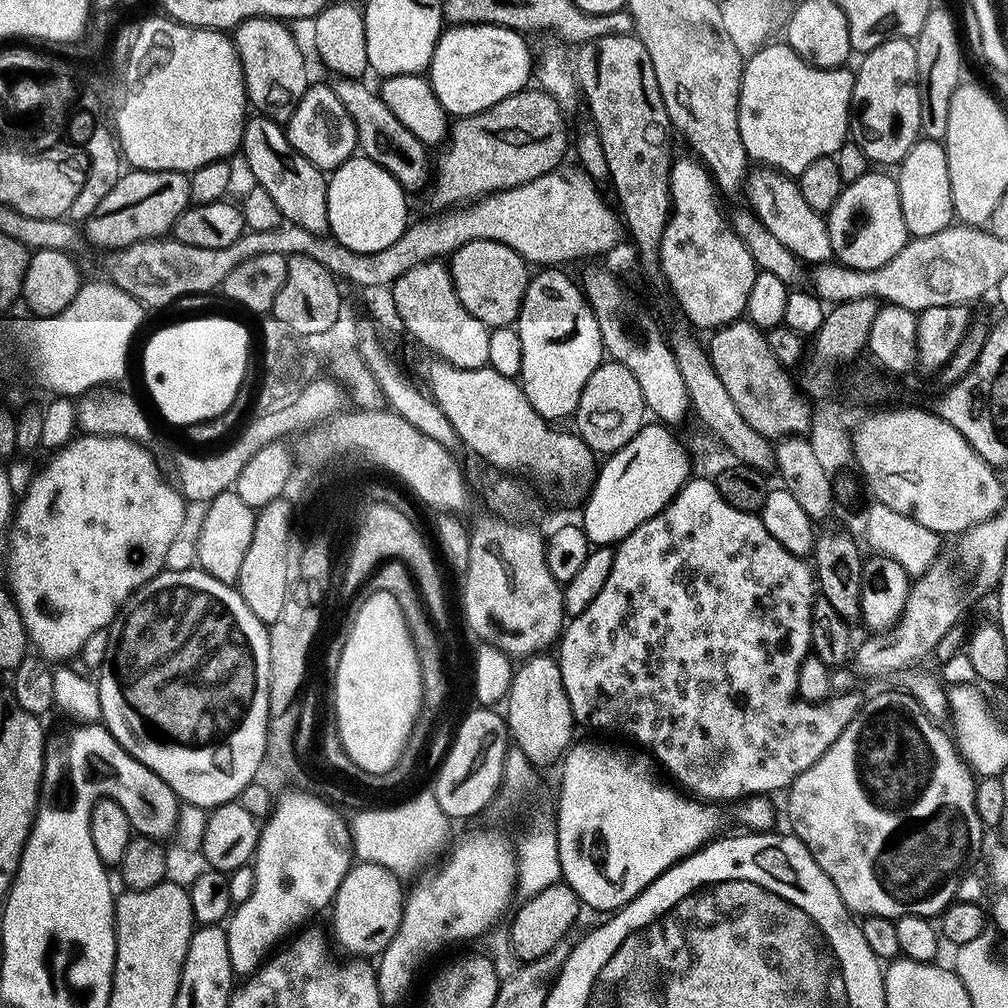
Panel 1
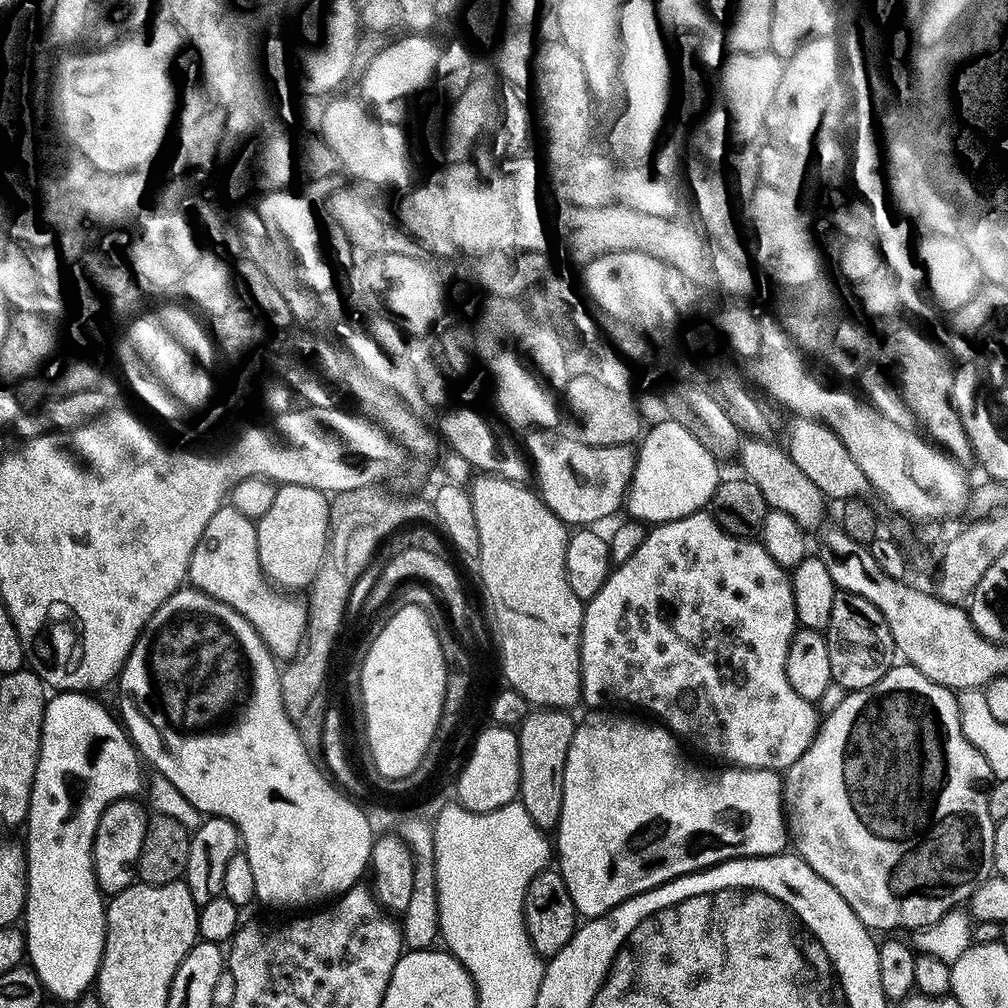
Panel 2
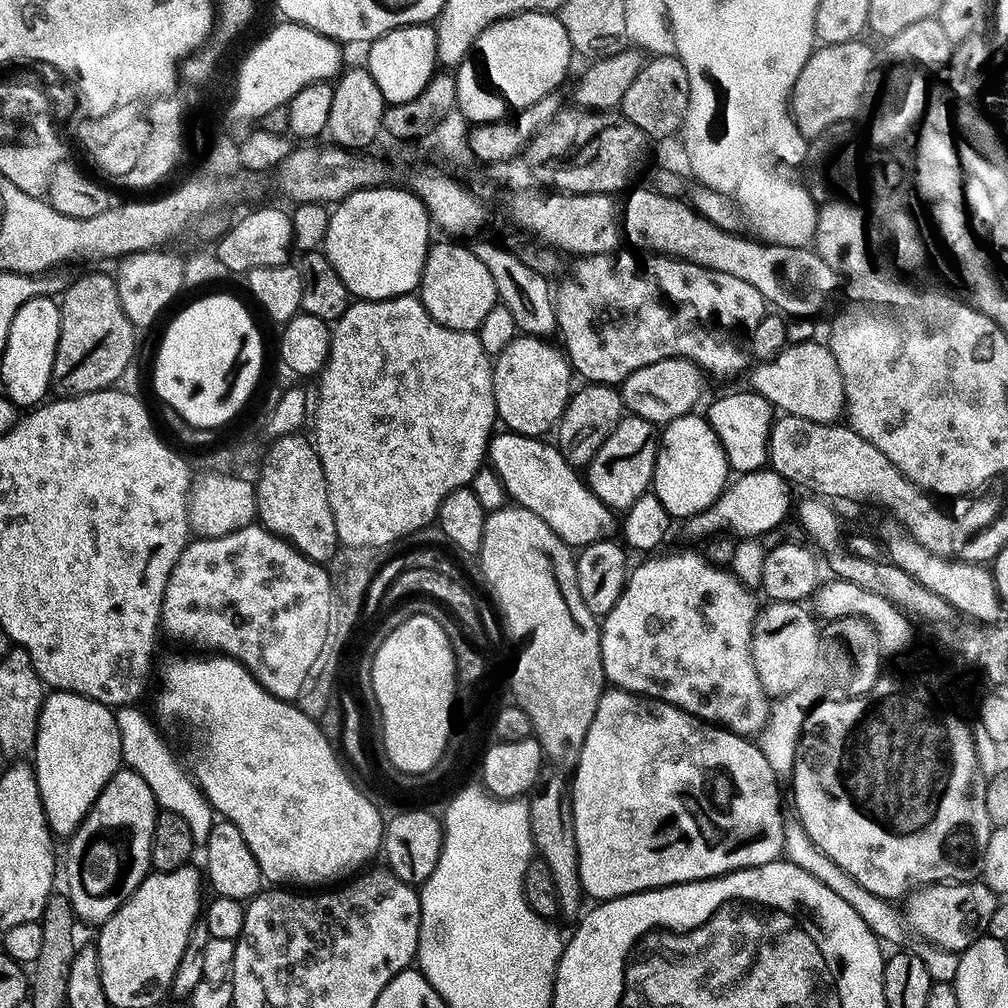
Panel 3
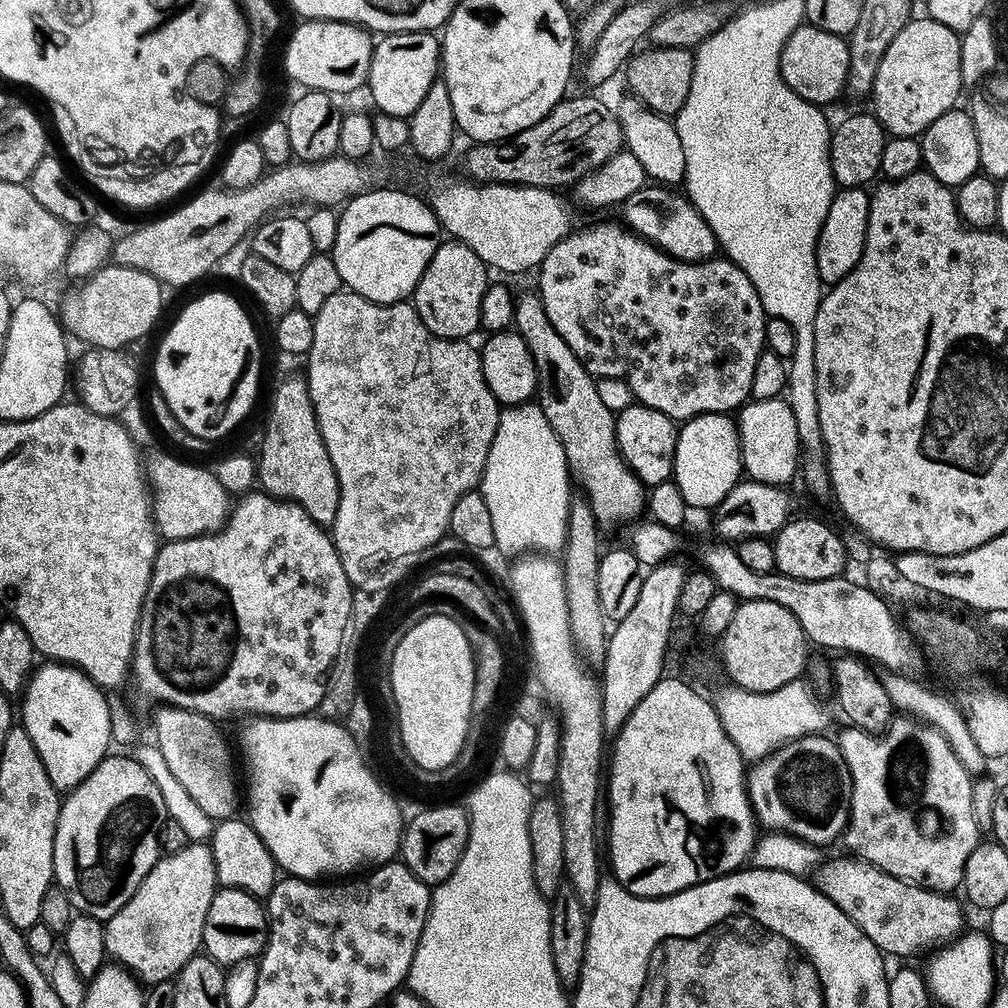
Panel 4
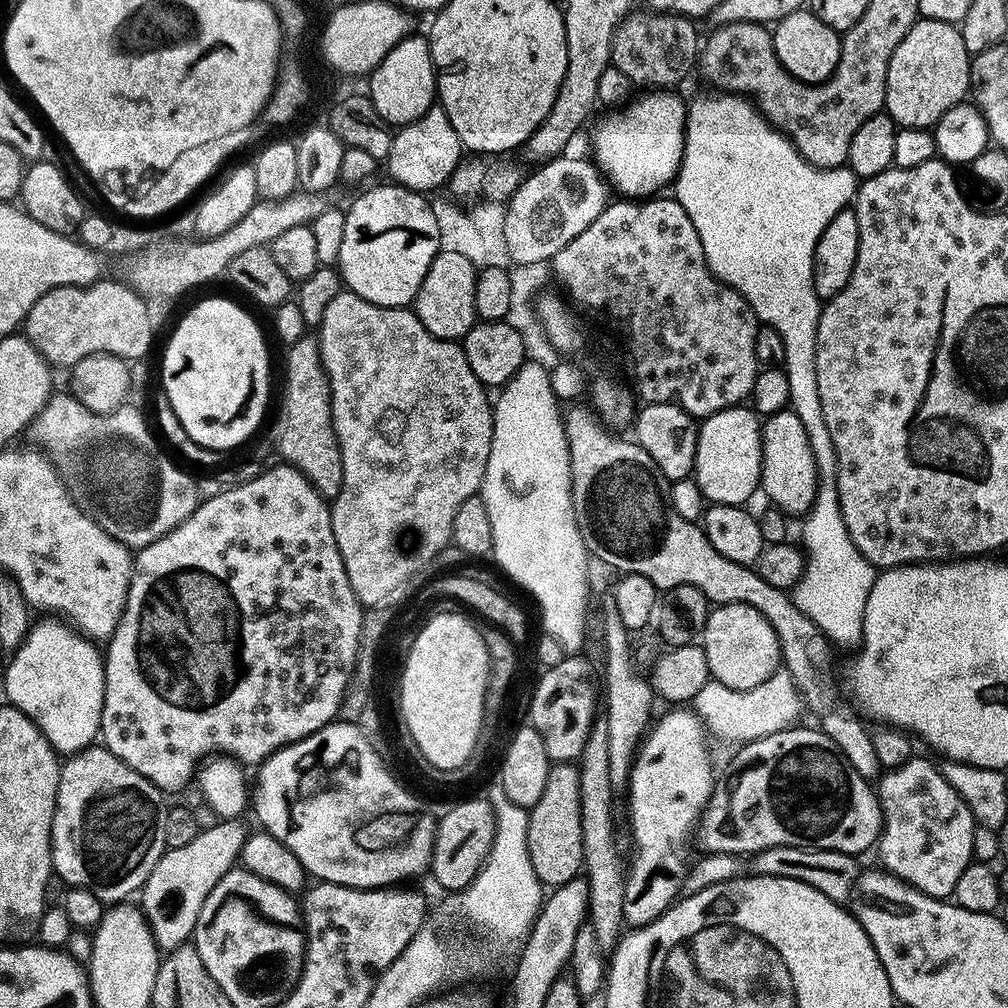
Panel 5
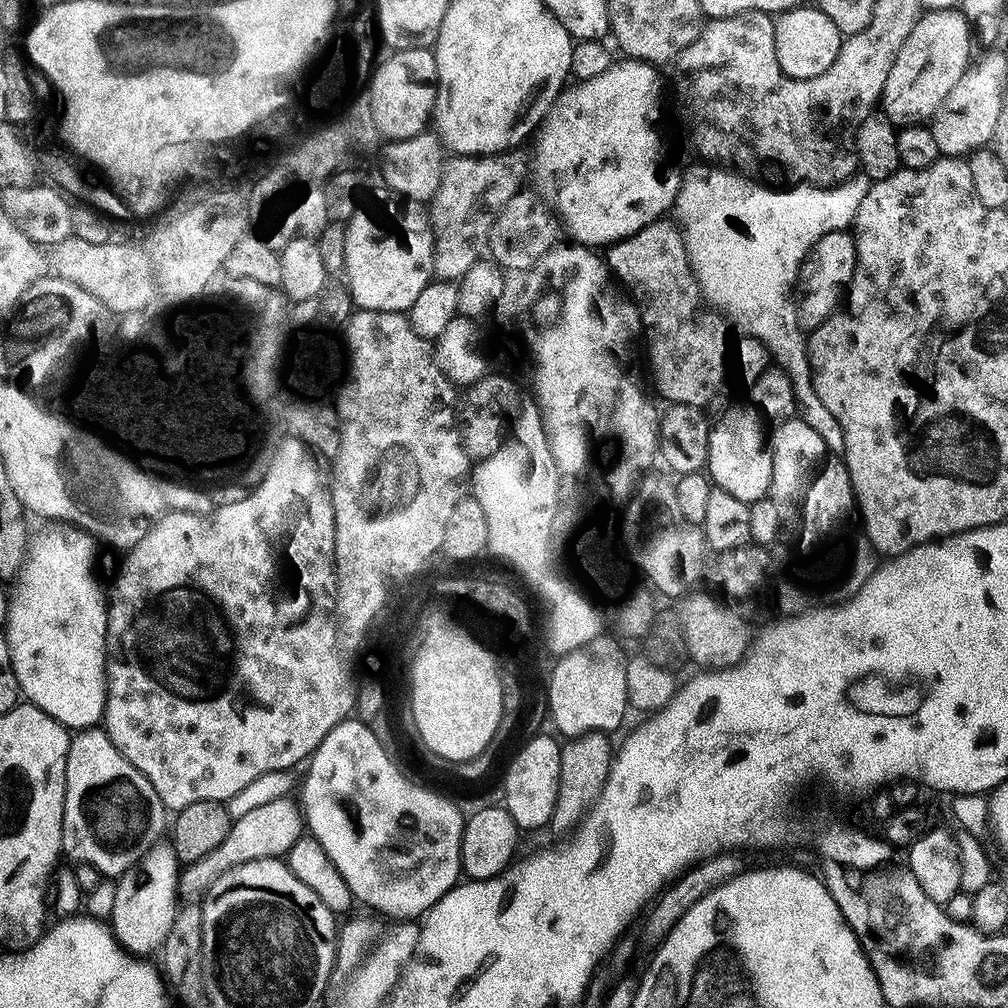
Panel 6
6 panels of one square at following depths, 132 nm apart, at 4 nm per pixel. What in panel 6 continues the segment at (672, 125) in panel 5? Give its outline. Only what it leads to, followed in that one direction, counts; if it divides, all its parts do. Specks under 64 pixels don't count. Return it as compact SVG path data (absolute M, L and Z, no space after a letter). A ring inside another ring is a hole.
M627 58L617 59L608 69L602 71L597 77L589 80L581 80L565 87L548 113L542 127L539 129L540 146L534 156L534 180L539 195L548 201L553 212L560 217L560 223L566 229L573 241L583 244L593 250L603 249L609 244L616 244L625 240L630 234L638 234L638 230L644 229L650 222L661 219L675 205L677 192L680 189L682 168L676 164L671 146L666 140L666 130L662 122L662 80L658 74L659 69L644 60L629 60Z

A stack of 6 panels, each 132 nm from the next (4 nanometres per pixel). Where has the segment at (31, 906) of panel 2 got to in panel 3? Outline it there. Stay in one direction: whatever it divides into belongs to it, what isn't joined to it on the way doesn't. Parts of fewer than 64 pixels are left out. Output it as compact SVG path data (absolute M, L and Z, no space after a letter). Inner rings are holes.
M49 691L36 727L35 756L36 781L48 826L57 837L67 838L86 818L106 782L122 767L113 709L73 692Z

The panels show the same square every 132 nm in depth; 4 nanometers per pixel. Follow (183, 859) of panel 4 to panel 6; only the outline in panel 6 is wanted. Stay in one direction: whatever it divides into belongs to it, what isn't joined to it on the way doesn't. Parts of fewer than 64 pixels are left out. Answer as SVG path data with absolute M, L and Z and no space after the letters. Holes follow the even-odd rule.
M295 799L275 800L267 806L249 810L242 814L242 818L233 820L226 838L222 838L222 844L210 850L206 858L198 858L198 862L183 865L178 885L179 895L188 902L199 901L208 891L208 887L218 878L222 878L222 874L226 874L226 870L255 860L287 857L290 846L294 846L294 842L298 842L298 838L305 835L305 832L304 818Z

